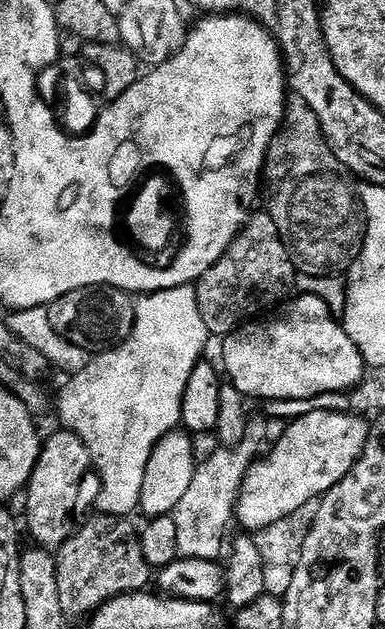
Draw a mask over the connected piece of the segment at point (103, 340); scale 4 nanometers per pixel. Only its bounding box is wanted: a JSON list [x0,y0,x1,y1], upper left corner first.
[47,285,136,355]

